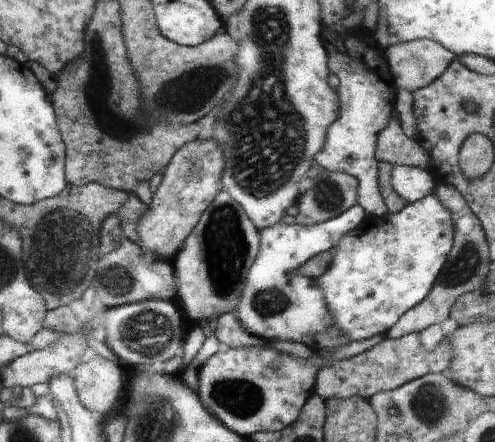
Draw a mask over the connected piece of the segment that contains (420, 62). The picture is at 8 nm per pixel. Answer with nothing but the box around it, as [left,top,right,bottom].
[385,39,457,93]

